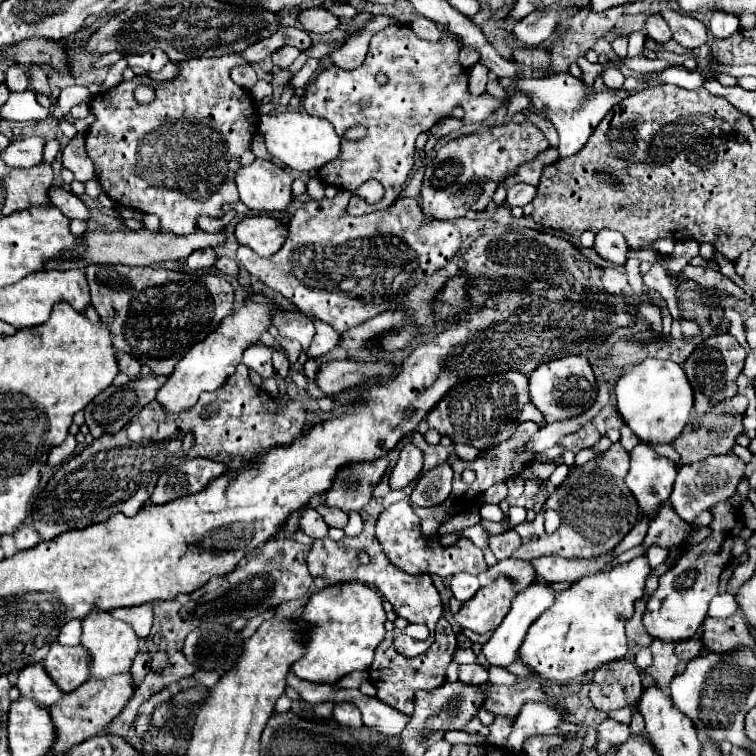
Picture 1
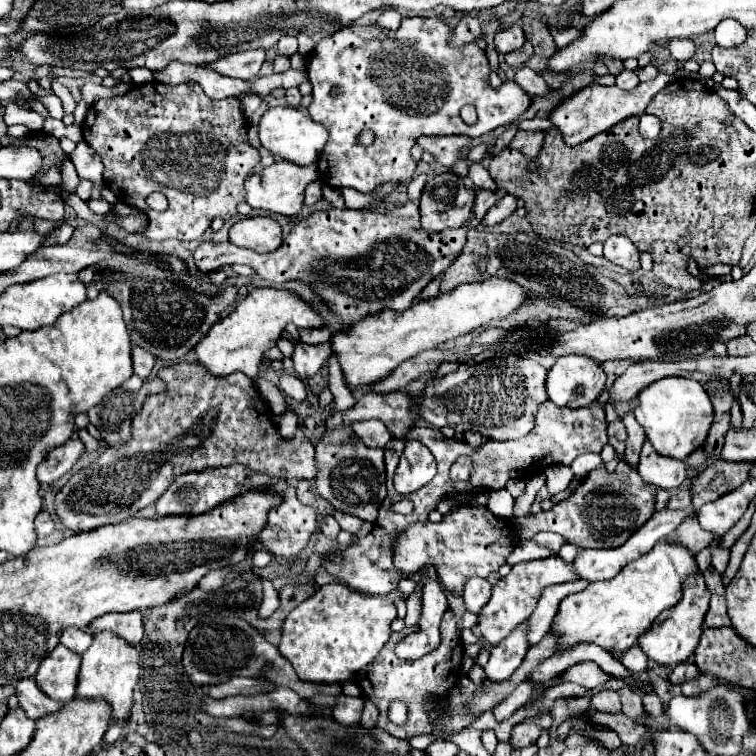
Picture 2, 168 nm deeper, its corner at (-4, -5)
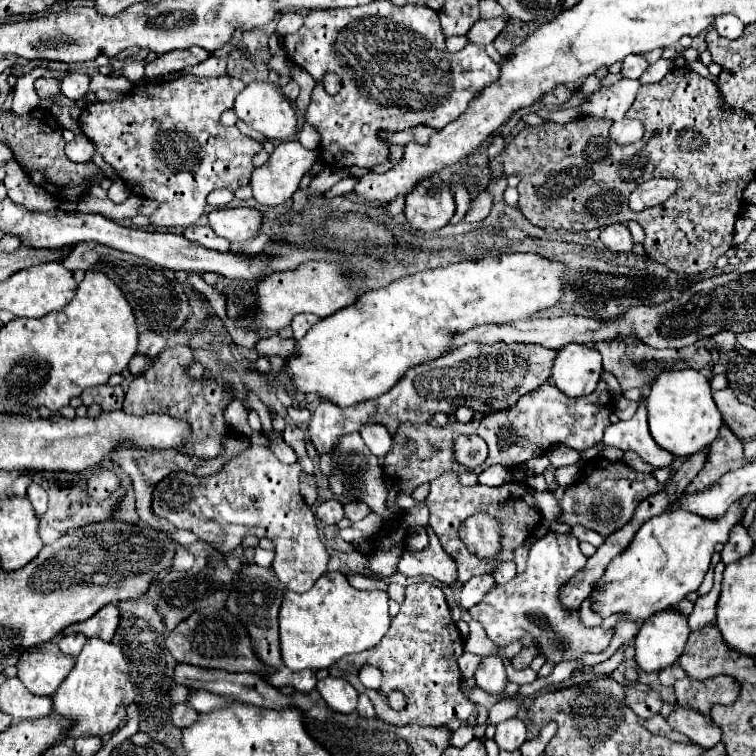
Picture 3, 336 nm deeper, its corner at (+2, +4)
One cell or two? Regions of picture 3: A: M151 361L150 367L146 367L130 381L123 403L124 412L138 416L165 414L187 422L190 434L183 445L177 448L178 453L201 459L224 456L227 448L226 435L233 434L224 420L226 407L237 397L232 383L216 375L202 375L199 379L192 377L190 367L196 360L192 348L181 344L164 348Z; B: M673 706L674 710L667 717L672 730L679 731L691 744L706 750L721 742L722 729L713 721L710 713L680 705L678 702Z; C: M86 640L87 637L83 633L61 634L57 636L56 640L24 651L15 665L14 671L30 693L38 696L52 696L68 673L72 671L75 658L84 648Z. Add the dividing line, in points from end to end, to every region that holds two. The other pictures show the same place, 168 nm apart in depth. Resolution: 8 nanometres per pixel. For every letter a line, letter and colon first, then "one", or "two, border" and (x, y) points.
A: one
B: one
C: two, border (56, 640), (58, 648), (74, 658)

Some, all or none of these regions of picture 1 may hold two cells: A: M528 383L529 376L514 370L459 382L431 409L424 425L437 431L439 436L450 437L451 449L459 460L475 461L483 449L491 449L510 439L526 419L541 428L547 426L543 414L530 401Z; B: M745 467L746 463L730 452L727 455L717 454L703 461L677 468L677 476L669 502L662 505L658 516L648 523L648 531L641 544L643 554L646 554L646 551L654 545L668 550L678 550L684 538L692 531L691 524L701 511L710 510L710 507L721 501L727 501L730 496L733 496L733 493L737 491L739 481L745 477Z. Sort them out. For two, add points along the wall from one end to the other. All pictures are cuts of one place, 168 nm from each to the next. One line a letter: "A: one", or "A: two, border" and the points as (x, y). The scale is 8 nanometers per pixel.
A: two, border (453, 446), (462, 443), (473, 446), (480, 451)
B: two, border (668, 502), (675, 513), (683, 521), (690, 524)

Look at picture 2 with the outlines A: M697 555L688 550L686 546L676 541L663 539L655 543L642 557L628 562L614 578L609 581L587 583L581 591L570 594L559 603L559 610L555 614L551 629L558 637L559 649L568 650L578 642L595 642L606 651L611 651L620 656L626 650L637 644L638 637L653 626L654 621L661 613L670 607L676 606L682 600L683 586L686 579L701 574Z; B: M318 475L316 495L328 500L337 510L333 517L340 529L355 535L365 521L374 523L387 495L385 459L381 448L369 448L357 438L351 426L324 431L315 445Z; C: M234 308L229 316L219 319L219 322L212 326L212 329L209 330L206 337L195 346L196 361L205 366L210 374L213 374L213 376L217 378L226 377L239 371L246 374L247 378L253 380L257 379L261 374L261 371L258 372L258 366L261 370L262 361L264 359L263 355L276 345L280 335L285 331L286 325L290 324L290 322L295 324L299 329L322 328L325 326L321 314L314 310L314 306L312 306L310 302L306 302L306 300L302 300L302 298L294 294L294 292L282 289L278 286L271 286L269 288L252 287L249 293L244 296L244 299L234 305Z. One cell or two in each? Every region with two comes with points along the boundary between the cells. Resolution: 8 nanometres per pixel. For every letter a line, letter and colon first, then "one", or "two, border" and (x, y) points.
A: one
B: two, border (337, 511), (341, 510), (345, 513), (351, 513), (365, 520)
C: one

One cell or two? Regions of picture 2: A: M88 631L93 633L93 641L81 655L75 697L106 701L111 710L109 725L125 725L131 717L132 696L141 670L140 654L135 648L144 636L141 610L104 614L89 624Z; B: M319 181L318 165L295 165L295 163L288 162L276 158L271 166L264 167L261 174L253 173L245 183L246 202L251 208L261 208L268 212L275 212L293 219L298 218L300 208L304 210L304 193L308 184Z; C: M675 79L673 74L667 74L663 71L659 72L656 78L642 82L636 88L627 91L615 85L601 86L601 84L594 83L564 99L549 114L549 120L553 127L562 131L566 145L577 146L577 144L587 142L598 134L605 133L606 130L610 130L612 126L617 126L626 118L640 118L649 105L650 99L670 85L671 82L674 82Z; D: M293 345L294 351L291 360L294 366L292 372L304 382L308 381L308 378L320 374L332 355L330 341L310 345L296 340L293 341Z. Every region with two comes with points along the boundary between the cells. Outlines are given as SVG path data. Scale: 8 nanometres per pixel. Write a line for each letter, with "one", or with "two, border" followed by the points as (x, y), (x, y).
A: two, border (93, 633), (98, 630), (111, 630), (134, 646)
B: one
C: one
D: one

